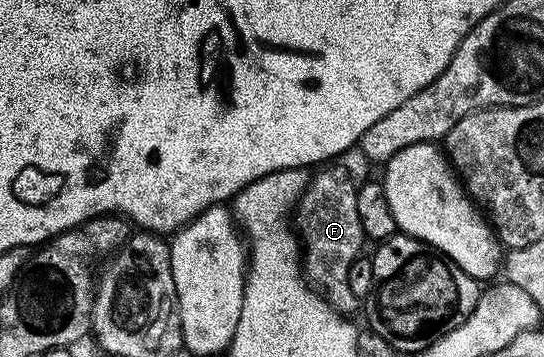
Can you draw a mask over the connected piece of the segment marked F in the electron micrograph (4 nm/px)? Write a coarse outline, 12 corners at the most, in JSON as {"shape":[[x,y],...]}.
{"shape":[[310,175],[293,211],[303,277],[340,315],[360,299],[357,182]]}

